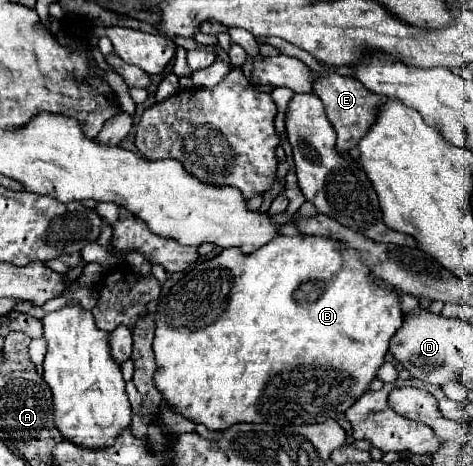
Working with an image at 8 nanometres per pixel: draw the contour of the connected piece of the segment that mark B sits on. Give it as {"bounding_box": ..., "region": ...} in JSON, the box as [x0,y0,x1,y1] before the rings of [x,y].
{"bounding_box":[154,235,404,431],"region":[[[278,235],[264,247],[244,253],[240,247],[228,247],[210,261],[198,261],[186,271],[186,275],[158,299],[158,311],[154,315],[156,335],[154,335],[154,355],[158,371],[154,373],[154,383],[162,393],[162,399],[172,405],[178,413],[194,423],[202,423],[212,431],[222,431],[232,423],[272,423],[272,425],[304,425],[322,423],[336,419],[348,407],[356,403],[358,397],[370,387],[384,357],[390,347],[390,339],[400,329],[404,313],[400,309],[400,293],[396,289],[386,289],[378,283],[372,269],[362,261],[360,251],[338,243],[336,239],[322,235]]]}

